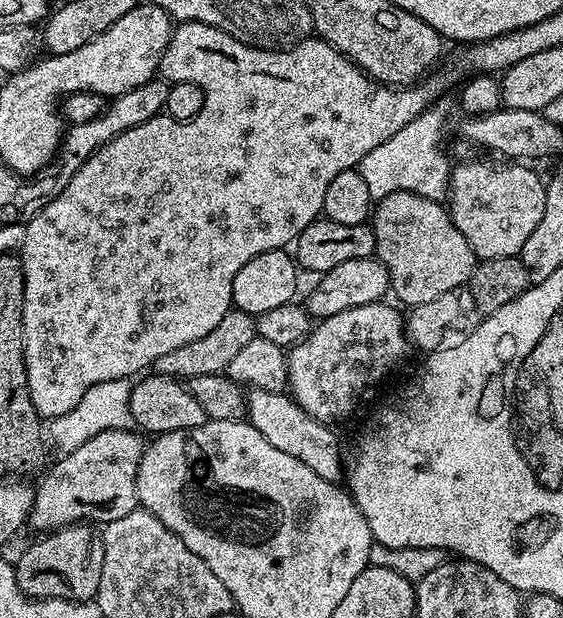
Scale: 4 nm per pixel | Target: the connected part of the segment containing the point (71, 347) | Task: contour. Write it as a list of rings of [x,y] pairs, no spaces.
[[[184,21],[175,28],[162,56],[160,69],[165,80],[171,83],[194,81],[202,88],[206,98],[200,115],[191,121],[177,121],[159,115],[116,135],[116,139],[100,147],[82,164],[80,171],[68,179],[68,187],[64,187],[64,191],[60,191],[60,195],[56,195],[48,207],[25,222],[27,234],[20,248],[24,267],[24,359],[28,367],[28,391],[32,395],[32,407],[36,407],[39,417],[43,419],[68,415],[68,411],[72,411],[72,407],[84,399],[84,391],[88,391],[88,387],[96,387],[96,383],[108,383],[108,379],[133,378],[149,370],[154,361],[160,359],[160,355],[168,355],[168,351],[176,351],[176,347],[184,347],[184,343],[193,343],[195,339],[208,335],[208,331],[212,331],[212,327],[224,319],[234,304],[232,279],[236,279],[236,271],[240,271],[248,259],[264,251],[286,249],[297,241],[304,227],[319,220],[328,183],[332,183],[340,171],[361,165],[368,151],[380,147],[384,139],[392,139],[400,127],[412,123],[420,111],[424,111],[444,93],[441,79],[435,75],[427,76],[421,83],[409,87],[379,85],[359,65],[317,35],[311,35],[288,49],[257,49],[199,21]]]

